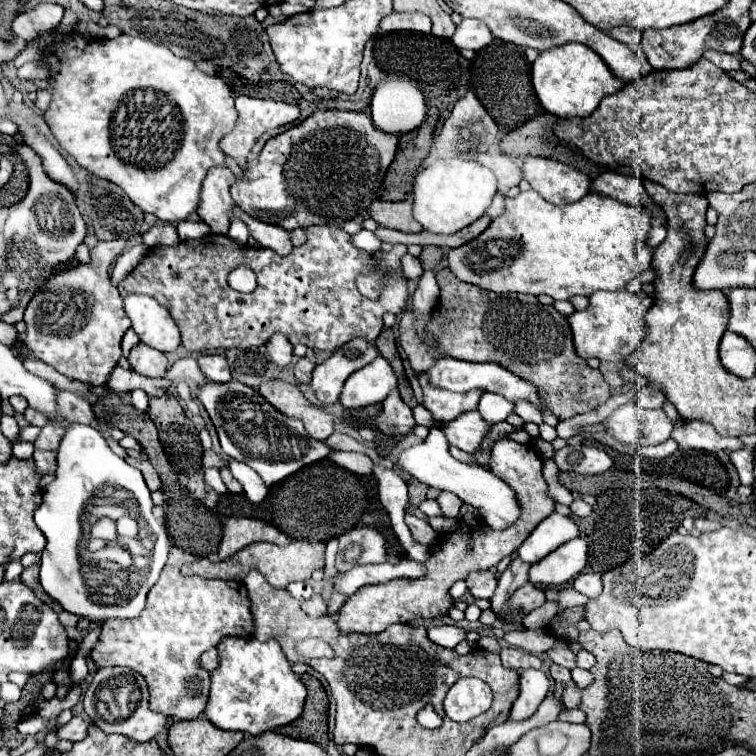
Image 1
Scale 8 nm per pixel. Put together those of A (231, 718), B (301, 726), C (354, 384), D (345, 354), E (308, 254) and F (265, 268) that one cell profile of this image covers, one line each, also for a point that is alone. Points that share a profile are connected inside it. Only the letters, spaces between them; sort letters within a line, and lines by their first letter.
A
B
C
D
E F

